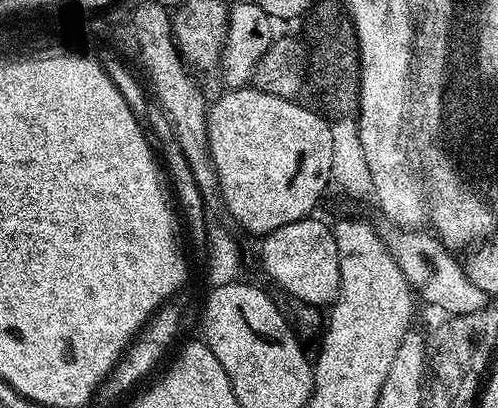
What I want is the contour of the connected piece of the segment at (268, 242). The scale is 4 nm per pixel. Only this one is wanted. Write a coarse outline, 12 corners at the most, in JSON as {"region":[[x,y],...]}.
{"region":[[318,216],[261,239],[262,270],[306,308],[338,297],[334,231]]}

